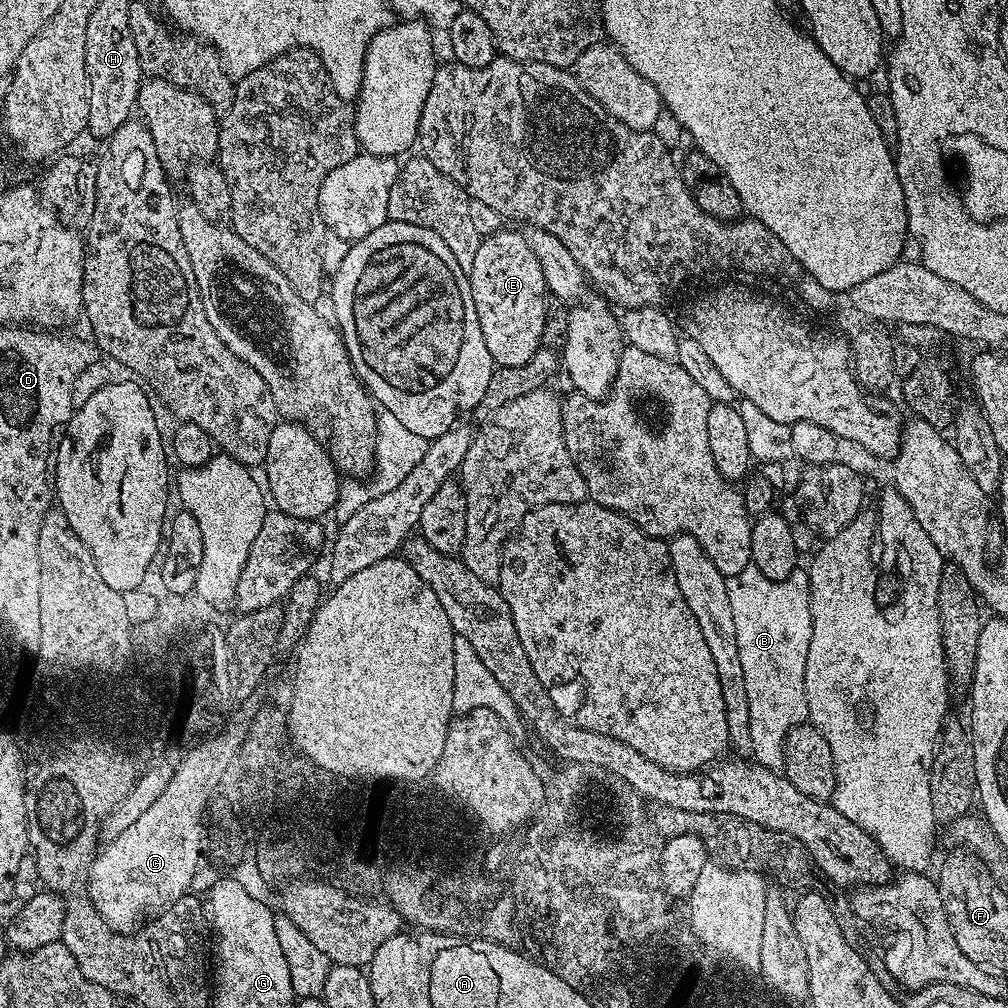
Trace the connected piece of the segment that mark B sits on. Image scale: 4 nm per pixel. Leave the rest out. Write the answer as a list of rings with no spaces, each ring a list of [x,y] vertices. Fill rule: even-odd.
[[[751,566],[739,572],[737,576],[727,577],[727,582],[730,610],[734,610],[734,631],[738,634],[738,654],[742,658],[742,674],[746,678],[746,698],[752,739],[750,752],[755,763],[763,768],[780,770],[784,766],[784,740],[788,737],[788,731],[808,720],[806,654],[810,651],[812,637],[808,573],[803,567],[798,566],[790,574],[790,578],[782,581],[784,600],[776,596],[777,585]]]

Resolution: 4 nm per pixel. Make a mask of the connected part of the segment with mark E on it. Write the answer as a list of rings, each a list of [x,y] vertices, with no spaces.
[[[501,230],[481,239],[478,254],[474,254],[474,266],[470,266],[468,285],[474,298],[474,310],[478,314],[478,326],[482,326],[482,338],[486,338],[486,350],[497,368],[523,366],[530,362],[541,348],[542,326],[546,326],[546,314],[550,307],[550,297],[546,278],[542,276],[542,265],[530,250],[528,237],[523,231],[507,232]]]

